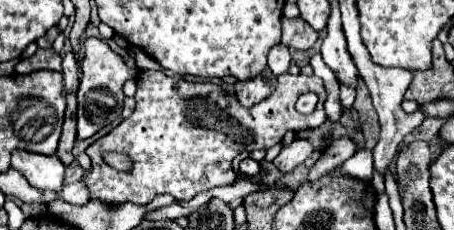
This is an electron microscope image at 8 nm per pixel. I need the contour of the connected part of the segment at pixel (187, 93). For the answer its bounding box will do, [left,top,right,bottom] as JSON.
[83,71,329,205]

